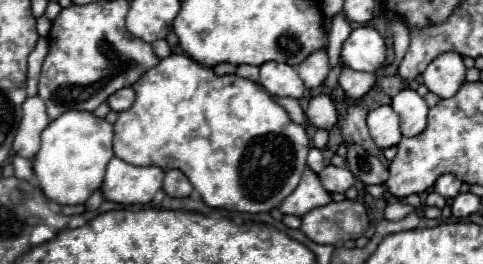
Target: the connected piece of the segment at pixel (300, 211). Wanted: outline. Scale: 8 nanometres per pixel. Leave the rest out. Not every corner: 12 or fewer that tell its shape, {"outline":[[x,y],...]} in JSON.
{"outline":[[305,168],[299,186],[281,202],[281,212],[301,218],[325,206],[329,192]]}

